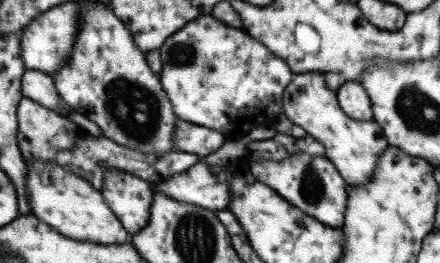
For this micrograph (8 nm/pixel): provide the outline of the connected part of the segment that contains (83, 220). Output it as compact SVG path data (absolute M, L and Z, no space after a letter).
M27 163L25 166L25 188L29 192L29 204L33 215L48 224L57 233L71 240L101 245L119 245L129 241L129 236L119 219L111 212L102 194L85 179L71 173L71 169L57 163Z

